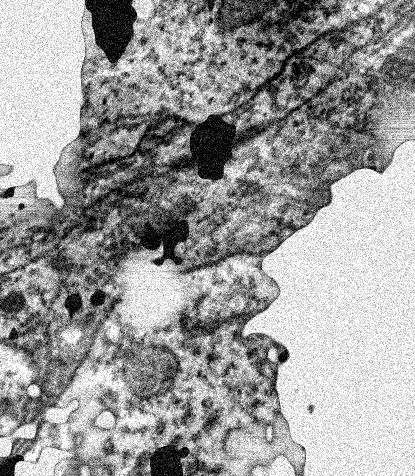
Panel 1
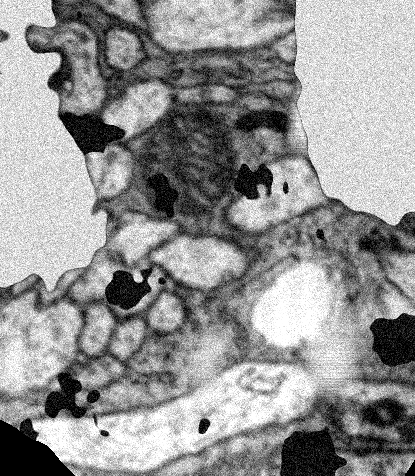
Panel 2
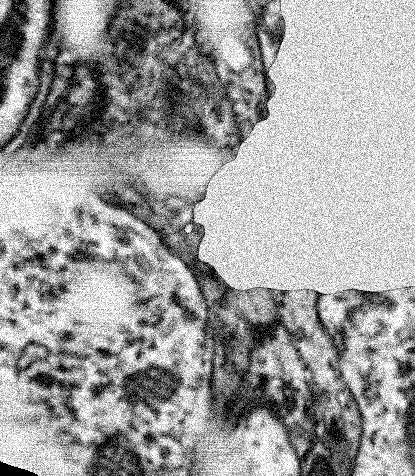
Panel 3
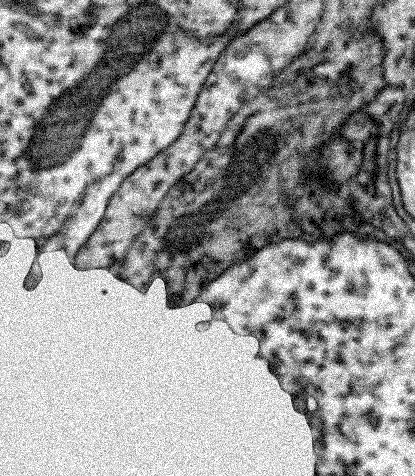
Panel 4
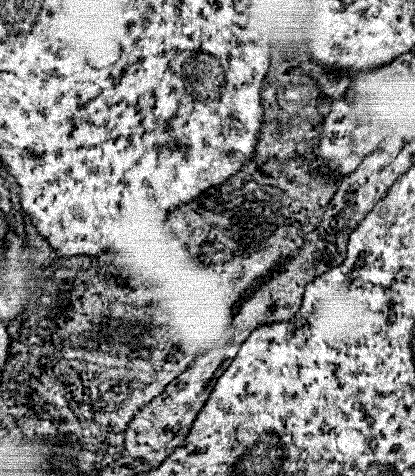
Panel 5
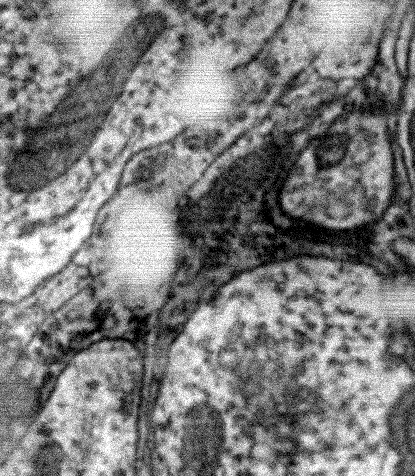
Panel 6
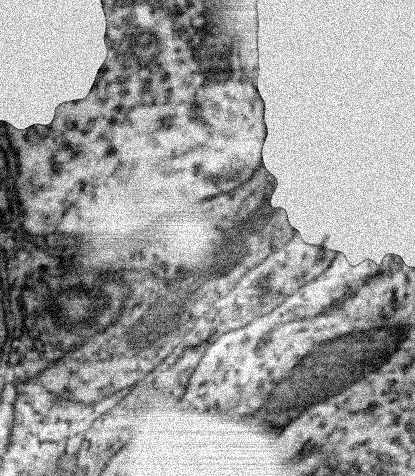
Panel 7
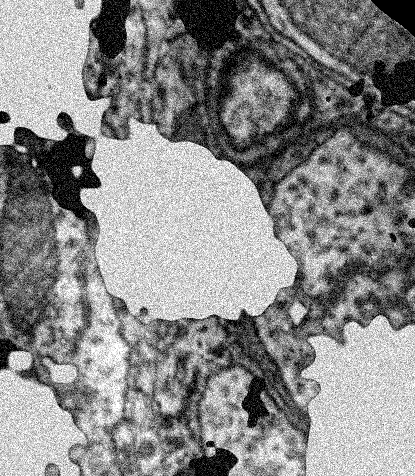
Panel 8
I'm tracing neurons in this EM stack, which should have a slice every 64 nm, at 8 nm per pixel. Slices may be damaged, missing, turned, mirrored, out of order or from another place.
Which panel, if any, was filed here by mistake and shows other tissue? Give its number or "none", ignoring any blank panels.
2

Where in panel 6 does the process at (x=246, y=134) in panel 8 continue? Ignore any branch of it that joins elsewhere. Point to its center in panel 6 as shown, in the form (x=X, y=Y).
(x=346, y=194)

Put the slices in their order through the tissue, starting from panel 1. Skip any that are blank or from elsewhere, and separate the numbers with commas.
1, 5, 3, 4, 7, 8, 6

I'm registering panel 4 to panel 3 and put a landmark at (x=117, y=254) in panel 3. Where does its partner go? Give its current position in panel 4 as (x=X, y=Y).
(x=288, y=286)

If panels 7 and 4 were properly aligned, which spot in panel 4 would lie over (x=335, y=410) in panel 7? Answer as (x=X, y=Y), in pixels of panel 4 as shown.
(x=54, y=71)

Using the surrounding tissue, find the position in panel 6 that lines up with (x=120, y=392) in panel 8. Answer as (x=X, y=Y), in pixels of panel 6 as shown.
(x=35, y=286)

